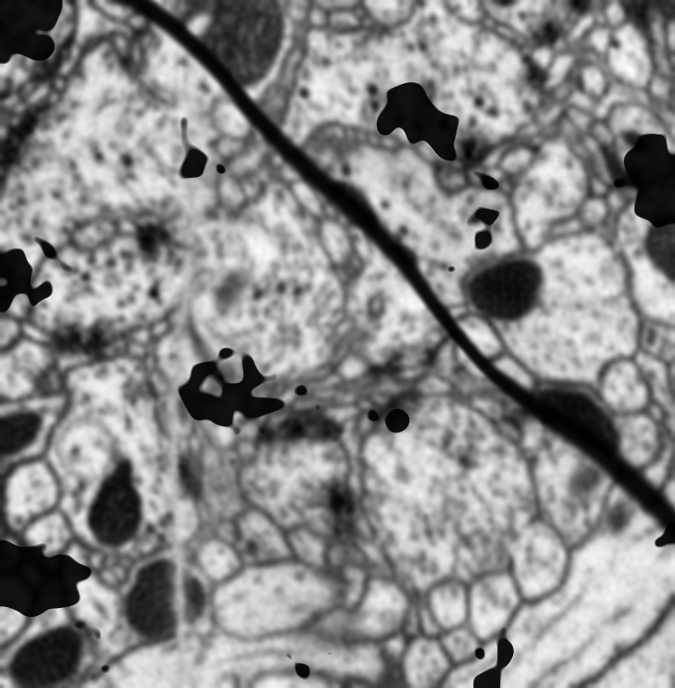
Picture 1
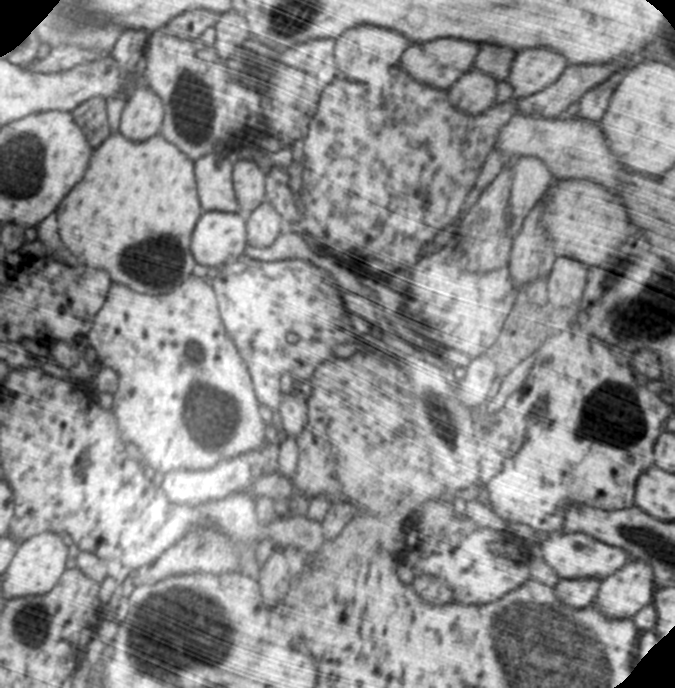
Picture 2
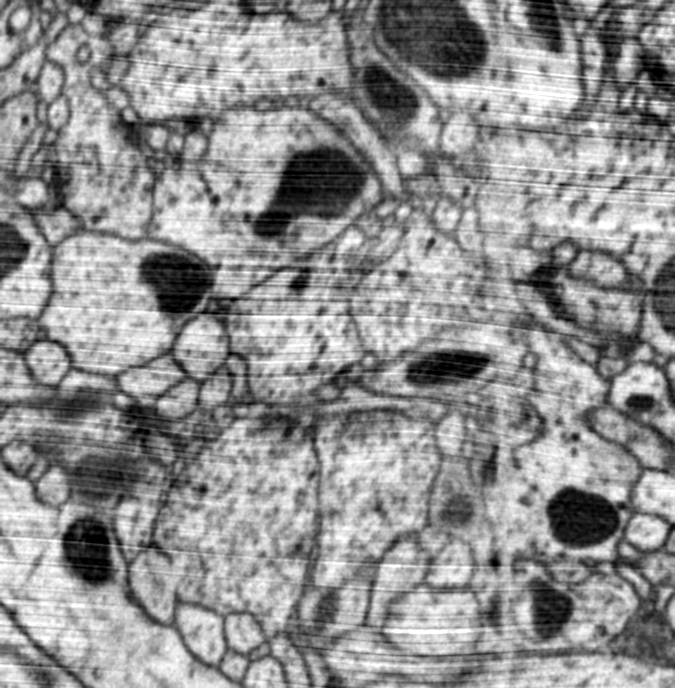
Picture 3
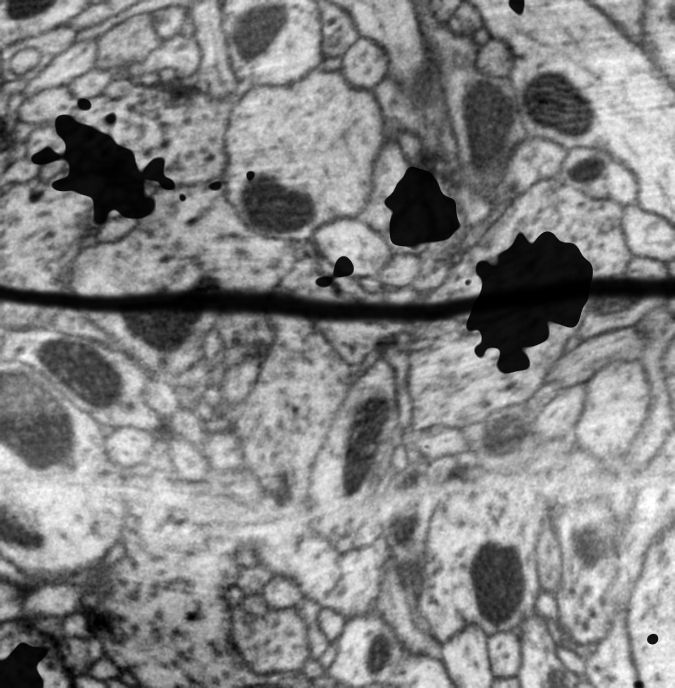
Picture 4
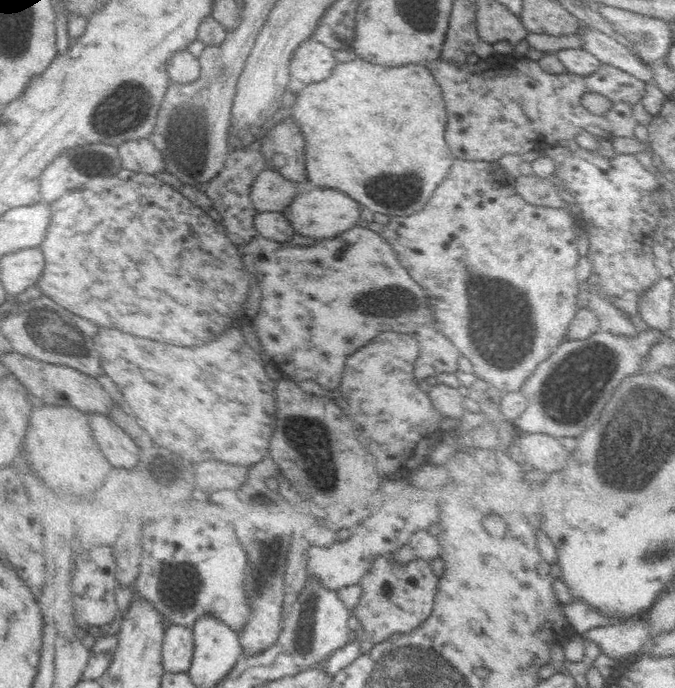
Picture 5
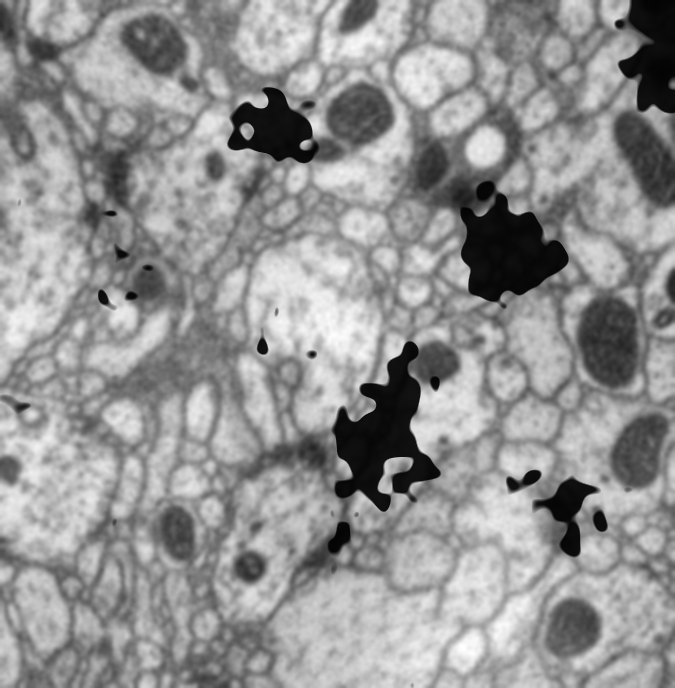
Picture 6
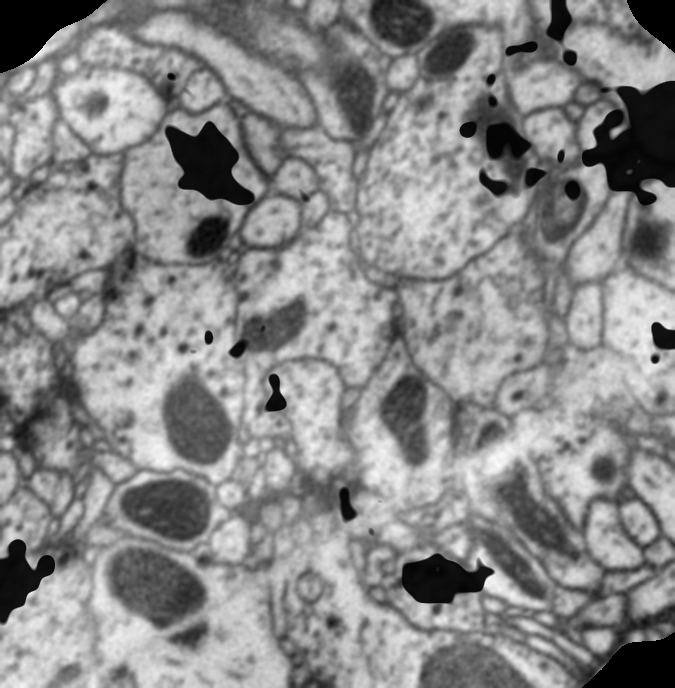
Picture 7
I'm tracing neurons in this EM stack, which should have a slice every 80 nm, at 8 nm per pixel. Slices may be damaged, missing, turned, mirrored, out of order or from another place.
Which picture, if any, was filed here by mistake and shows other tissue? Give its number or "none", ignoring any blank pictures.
6

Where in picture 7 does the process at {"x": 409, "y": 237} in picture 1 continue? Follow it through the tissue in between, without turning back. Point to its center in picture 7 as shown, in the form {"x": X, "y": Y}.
{"x": 160, "y": 374}

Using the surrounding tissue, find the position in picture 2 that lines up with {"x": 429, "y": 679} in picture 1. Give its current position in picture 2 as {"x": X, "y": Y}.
{"x": 545, "y": 54}

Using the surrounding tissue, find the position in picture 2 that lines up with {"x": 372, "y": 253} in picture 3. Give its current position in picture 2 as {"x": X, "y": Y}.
{"x": 297, "y": 410}

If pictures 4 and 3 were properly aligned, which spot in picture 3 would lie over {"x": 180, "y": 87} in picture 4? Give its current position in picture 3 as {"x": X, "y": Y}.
{"x": 48, "y": 182}

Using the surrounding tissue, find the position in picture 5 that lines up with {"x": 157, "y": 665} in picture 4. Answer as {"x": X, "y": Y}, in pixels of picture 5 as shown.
{"x": 514, "y": 652}

